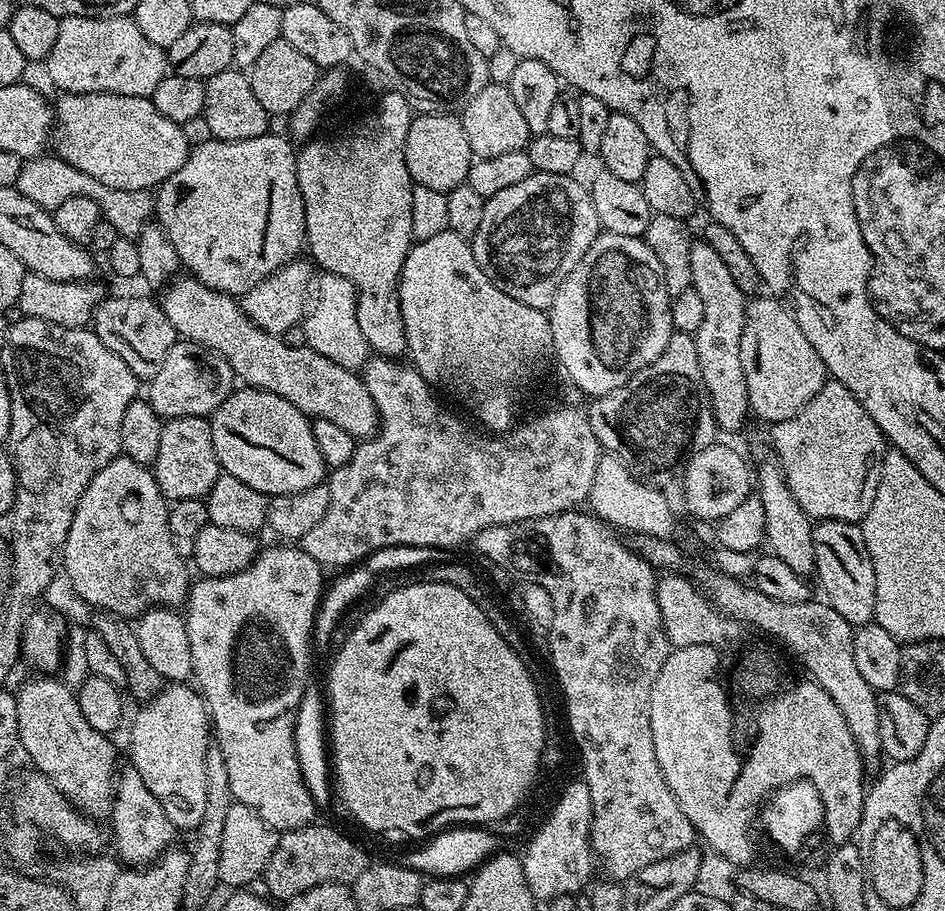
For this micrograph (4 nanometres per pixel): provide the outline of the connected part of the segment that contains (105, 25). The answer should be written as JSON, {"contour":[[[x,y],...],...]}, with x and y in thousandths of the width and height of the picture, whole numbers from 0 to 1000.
{"contour":[[[69,18],[61,29],[61,42],[57,46],[57,55],[53,55],[49,67],[51,88],[65,102],[99,103],[115,101],[116,103],[133,103],[134,105],[161,106],[167,90],[179,82],[178,58],[172,53],[163,50],[150,33],[146,33],[143,21],[134,18]]]}

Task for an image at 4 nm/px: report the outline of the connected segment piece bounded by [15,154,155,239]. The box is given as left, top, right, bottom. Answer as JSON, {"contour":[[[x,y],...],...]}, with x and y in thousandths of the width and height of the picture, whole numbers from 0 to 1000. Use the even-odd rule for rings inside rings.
{"contour":[[[44,169],[29,177],[20,189],[16,205],[37,225],[54,233],[59,232],[71,218],[98,217],[99,222],[104,222],[107,238],[116,244],[127,259],[135,262],[145,262],[153,247],[160,243],[164,232],[164,218],[159,209],[123,209],[121,205],[109,204],[108,200],[101,199],[95,191],[88,190],[55,169]]]}

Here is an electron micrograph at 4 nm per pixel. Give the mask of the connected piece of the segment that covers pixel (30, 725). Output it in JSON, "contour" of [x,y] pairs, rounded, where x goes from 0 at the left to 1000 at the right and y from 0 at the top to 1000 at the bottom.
{"contour":[[[42,740],[39,746],[30,746],[16,761],[19,771],[19,806],[23,825],[34,833],[39,849],[48,852],[54,861],[72,877],[77,887],[94,898],[113,901],[119,894],[119,881],[123,876],[123,821],[111,805],[99,801],[87,785],[80,769],[81,761],[67,745],[55,740]]]}

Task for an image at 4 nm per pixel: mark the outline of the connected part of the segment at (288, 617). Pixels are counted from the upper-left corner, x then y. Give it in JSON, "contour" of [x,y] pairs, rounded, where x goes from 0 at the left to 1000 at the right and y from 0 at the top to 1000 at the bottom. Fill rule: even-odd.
{"contour":[[[296,599],[301,602],[284,602],[272,609],[260,626],[252,630],[243,630],[235,634],[212,634],[200,644],[199,658],[197,660],[197,692],[201,696],[201,718],[205,721],[205,731],[203,732],[203,742],[210,752],[210,759],[220,774],[222,783],[222,793],[226,798],[226,808],[235,823],[239,834],[239,850],[242,851],[243,867],[247,869],[249,881],[265,885],[287,909],[293,911],[304,911],[307,909],[322,909],[331,903],[337,888],[330,879],[328,867],[325,866],[324,858],[321,856],[320,845],[316,844],[315,828],[312,825],[312,786],[320,771],[321,760],[328,752],[326,744],[326,732],[330,729],[330,718],[332,719],[331,689],[334,686],[335,668],[340,663],[340,655],[344,651],[345,631],[344,625],[328,608],[324,608],[315,599]]]}

